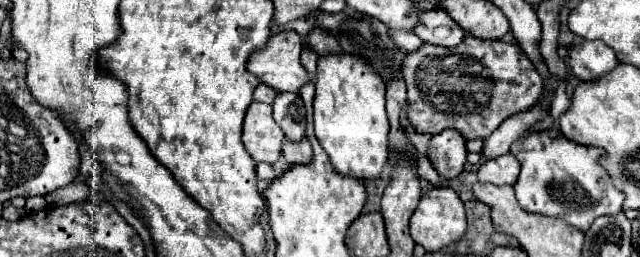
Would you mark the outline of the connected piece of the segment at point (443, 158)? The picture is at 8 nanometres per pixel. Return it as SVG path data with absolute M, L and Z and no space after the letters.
M446 129L430 141L428 157L432 167L444 179L454 179L464 171L466 165L466 139L456 129Z

